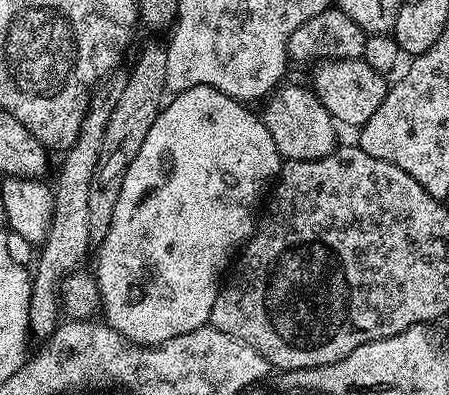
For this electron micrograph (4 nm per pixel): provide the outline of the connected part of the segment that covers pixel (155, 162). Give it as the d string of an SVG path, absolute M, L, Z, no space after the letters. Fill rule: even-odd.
M194 86L185 92L175 93L161 108L154 126L150 126L150 134L146 134L146 142L142 142L142 150L138 150L134 162L130 162L130 170L126 170L126 178L122 178L122 194L118 194L118 206L114 206L112 225L106 238L98 244L100 253L96 256L94 275L100 291L103 319L131 344L165 344L170 342L170 338L178 338L182 334L190 334L190 330L205 327L210 318L210 310L214 310L214 298L220 293L222 277L225 275L224 267L227 266L228 259L230 264L256 231L258 216L257 213L252 213L252 204L259 202L260 195L262 200L266 189L280 175L282 159L263 119L257 113L255 116L248 108L251 107L247 103L230 98L222 94L222 90L214 90L210 86Z

